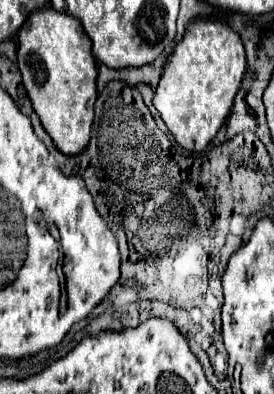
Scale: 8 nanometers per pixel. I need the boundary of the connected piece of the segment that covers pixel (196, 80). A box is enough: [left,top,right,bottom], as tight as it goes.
[153,18,245,152]

